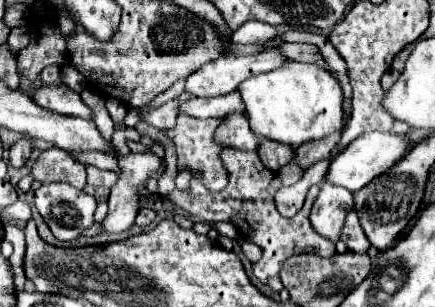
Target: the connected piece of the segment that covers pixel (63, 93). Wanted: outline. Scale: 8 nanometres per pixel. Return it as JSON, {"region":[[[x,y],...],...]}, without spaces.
{"region":[[[36,88],[34,102],[50,112],[62,114],[62,116],[78,116],[84,120],[94,122],[94,112],[82,102],[80,94],[66,88]]]}

